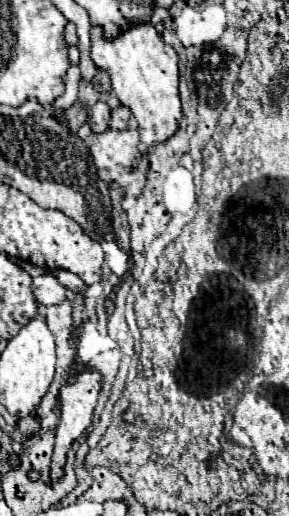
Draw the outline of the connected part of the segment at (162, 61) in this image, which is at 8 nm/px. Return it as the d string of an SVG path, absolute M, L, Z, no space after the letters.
M151 22L131 24L123 34L107 40L101 26L91 26L91 60L97 68L107 70L113 82L113 92L123 106L129 106L139 124L141 144L139 150L149 150L151 146L167 140L179 128L183 118L179 102L179 58L177 52L167 46L161 34Z

